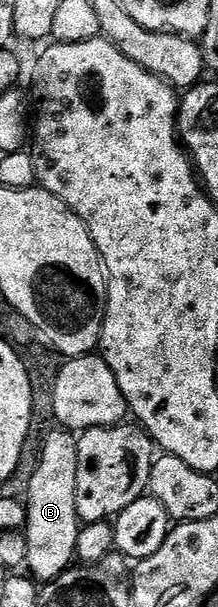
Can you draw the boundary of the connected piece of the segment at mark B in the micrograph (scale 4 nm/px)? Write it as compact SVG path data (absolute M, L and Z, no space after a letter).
M54 428L47 436L46 443L41 443L38 467L24 495L24 533L28 540L28 560L25 569L42 584L53 582L76 562L76 540L80 529L76 512L77 451L78 439L71 431Z

